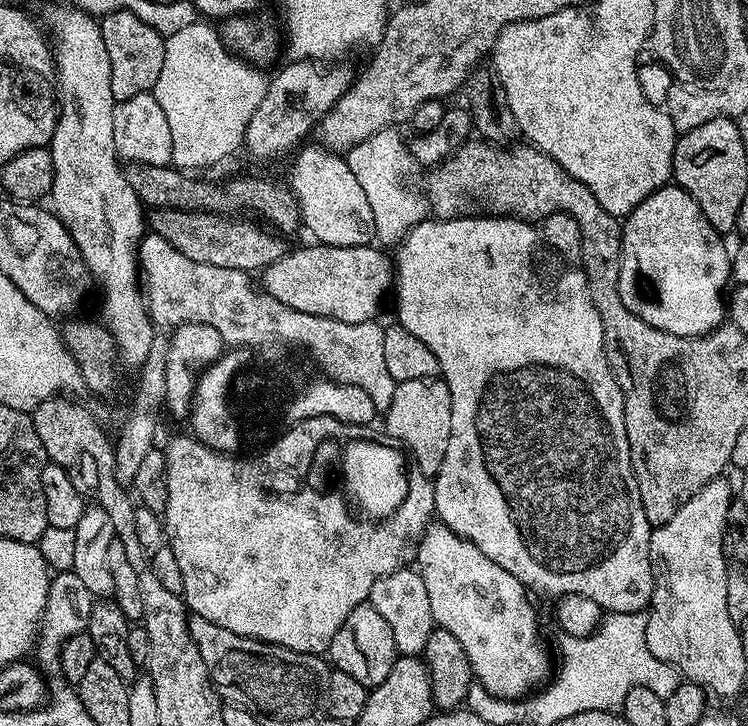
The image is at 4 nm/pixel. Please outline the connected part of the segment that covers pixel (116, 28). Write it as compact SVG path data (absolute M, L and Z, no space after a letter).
M115 12L99 21L102 39L106 41L106 51L110 54L110 90L114 90L116 101L134 98L134 94L151 92L162 74L165 37L158 34L142 18L129 12Z

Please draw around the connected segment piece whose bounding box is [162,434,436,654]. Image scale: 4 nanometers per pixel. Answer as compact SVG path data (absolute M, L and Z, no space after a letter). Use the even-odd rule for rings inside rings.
M191 435L174 437L168 445L163 445L162 451L166 467L172 472L172 477L167 480L168 501L162 513L164 534L167 547L170 552L172 548L172 556L176 559L175 571L184 583L182 593L184 603L195 615L206 618L234 634L251 636L253 640L262 640L265 644L281 644L283 648L293 648L296 652L323 653L325 651L324 640L332 640L334 634L342 626L342 622L346 622L350 610L365 603L373 595L381 576L387 576L388 573L396 571L401 563L400 555L404 555L409 560L408 562L415 561L416 549L422 539L422 533L429 527L428 519L433 519L436 510L436 502L433 499L433 481L420 474L409 475L406 483L411 499L401 504L393 515L387 517L383 522L377 523L380 525L376 529L367 528L364 524L355 524L352 521L351 514L344 509L345 501L342 496L323 496L321 498L321 496L306 494L296 496L296 500L275 500L273 496L264 496L264 492L256 492L256 488L251 488L244 481L244 475L241 474L240 468L234 467L234 459L231 455L215 452L213 448L207 448ZM336 536L340 536L340 544L344 544L344 548L340 548L340 552L344 552L344 556L348 556L348 560L340 560L340 564L336 564Z

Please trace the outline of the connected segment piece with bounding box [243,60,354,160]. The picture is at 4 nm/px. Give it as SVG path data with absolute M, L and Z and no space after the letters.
M296 60L285 65L276 77L273 75L269 79L266 98L262 98L258 110L254 110L254 118L250 118L246 126L243 147L246 152L248 148L256 160L276 160L307 141L308 131L319 125L321 118L336 105L338 98L342 98L354 79L350 69L336 68L340 66L329 66L324 62Z

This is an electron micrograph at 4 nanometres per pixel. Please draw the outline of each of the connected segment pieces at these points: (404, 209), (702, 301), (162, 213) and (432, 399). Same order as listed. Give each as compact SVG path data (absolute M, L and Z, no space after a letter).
M396 130L379 132L358 142L346 153L350 170L358 178L358 183L362 186L374 212L375 239L381 245L399 245L407 232L414 230L414 226L418 226L430 216L428 197L423 191L416 189L415 192L408 185L408 175L411 174L412 168L414 169L414 161L408 152L405 137L400 137L398 133Z
M665 186L654 190L627 216L622 224L622 250L618 270L618 294L631 312L642 322L650 322L658 330L679 336L704 336L719 328L726 320L726 300L720 291L727 289L732 274L730 248L724 245L725 237L706 222L706 214L698 210L698 202L686 190Z
M154 208L150 212L150 228L162 238L166 238L166 242L170 242L174 250L186 254L186 258L194 258L194 262L226 266L249 274L263 273L265 268L278 262L278 258L282 258L286 251L285 237L269 230L263 223L252 218L233 218L219 212Z
M442 378L411 380L397 384L390 406L383 409L384 428L397 445L405 444L425 477L435 477L450 442L450 390Z

